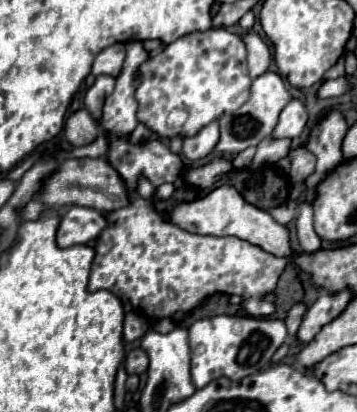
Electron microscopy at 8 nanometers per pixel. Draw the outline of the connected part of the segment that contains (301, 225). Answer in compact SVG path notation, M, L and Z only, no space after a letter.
M298 204L298 210L300 210L300 216L298 216L296 230L298 230L300 246L306 254L314 254L322 248L322 240L312 228L312 206L310 204Z

